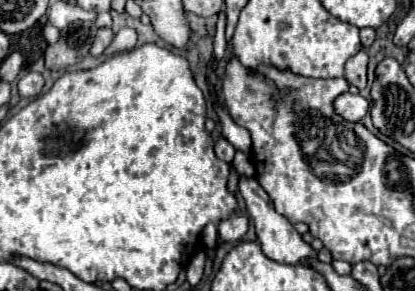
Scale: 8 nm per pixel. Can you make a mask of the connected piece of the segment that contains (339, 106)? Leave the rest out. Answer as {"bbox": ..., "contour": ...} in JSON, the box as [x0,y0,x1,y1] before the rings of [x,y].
{"bbox":[333,91,369,121],"contour":[[[349,91],[341,93],[335,99],[333,107],[335,107],[335,113],[347,121],[359,121],[369,111],[369,103],[361,95],[351,95]]]}

